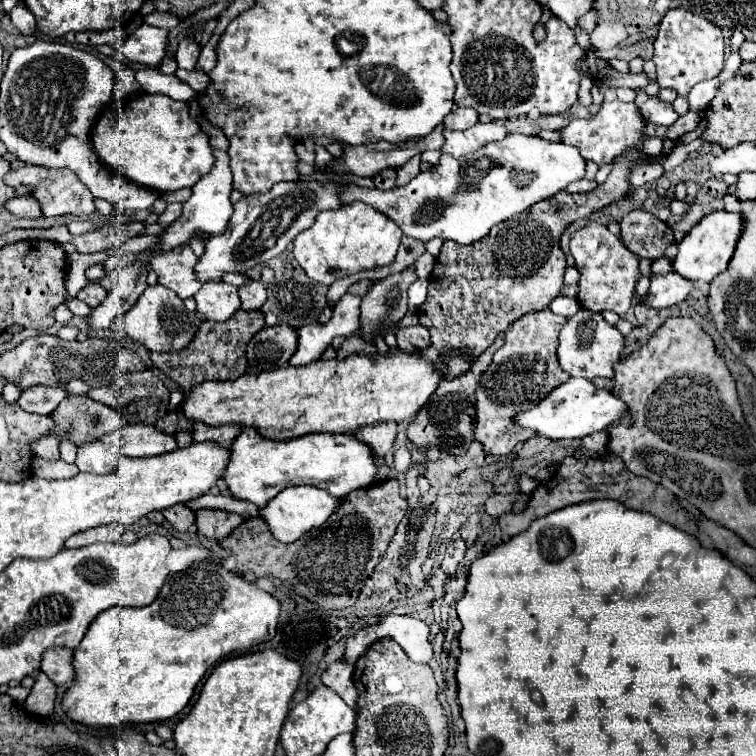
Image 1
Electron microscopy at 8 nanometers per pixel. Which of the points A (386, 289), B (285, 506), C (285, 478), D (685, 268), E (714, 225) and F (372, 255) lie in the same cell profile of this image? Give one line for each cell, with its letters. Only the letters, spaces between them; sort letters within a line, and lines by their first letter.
A
B
C
D E
F

